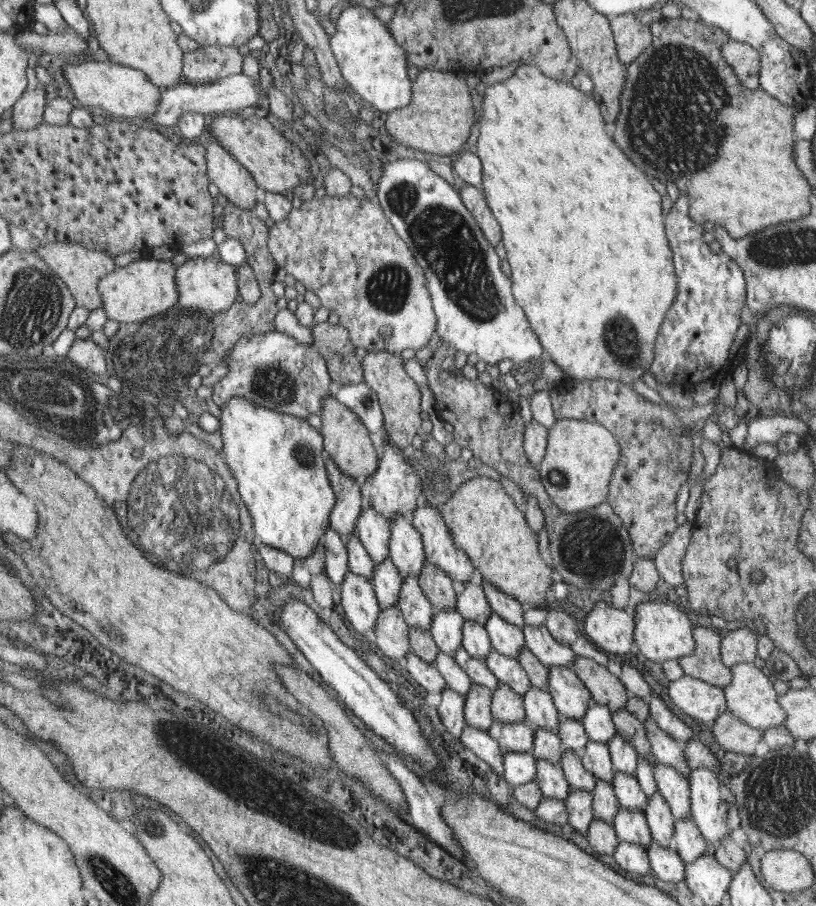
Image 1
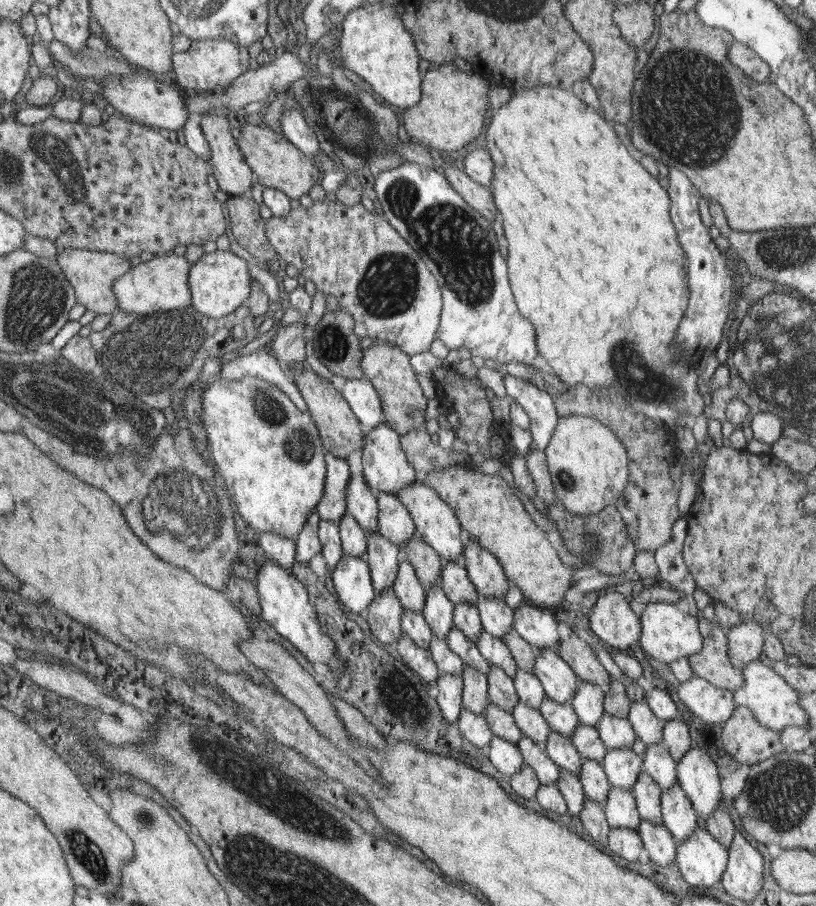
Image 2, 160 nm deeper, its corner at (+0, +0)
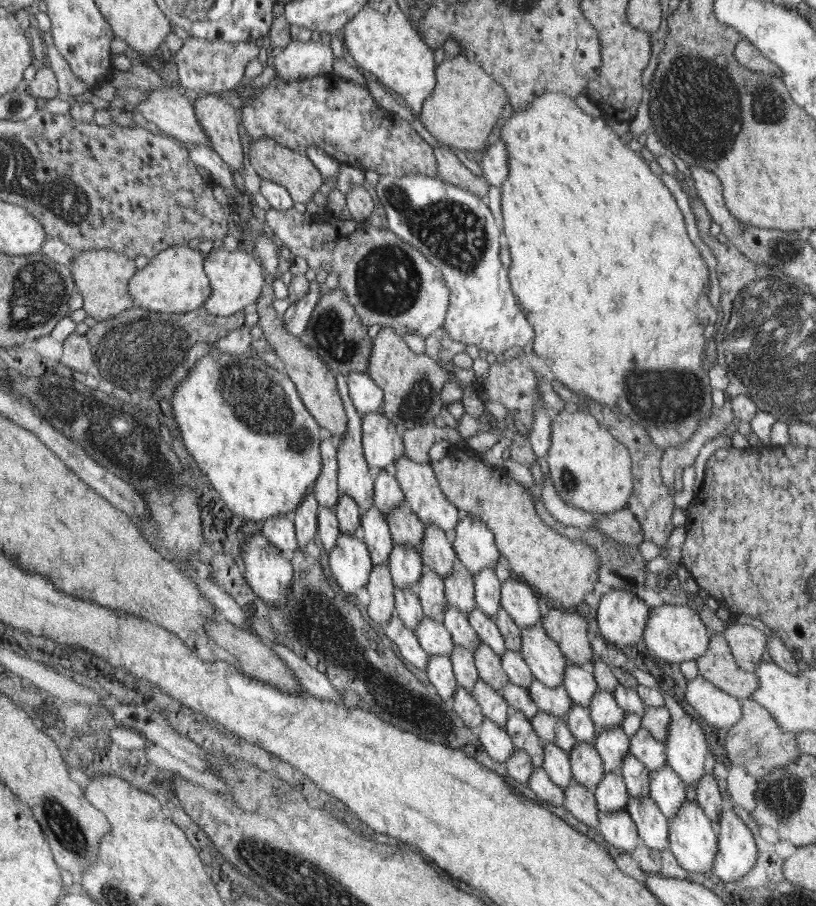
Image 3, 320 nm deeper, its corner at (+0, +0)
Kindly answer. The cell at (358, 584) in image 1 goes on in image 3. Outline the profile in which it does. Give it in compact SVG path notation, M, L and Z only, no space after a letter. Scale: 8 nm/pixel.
M341 533L336 540L336 548L332 548L329 554L328 564L343 592L355 595L357 589L367 586L373 562L366 548L366 543L363 542L359 534L348 536L348 534Z

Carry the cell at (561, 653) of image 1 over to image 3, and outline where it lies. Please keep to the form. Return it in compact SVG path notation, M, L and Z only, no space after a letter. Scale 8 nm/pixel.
M514 576L501 584L500 605L520 628L542 626L537 597L532 587Z

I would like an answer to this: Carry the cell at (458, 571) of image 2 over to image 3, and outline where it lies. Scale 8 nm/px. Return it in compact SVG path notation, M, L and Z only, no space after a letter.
M425 526L420 552L425 569L432 569L443 580L453 571L454 561L457 560L453 543L447 534L438 526Z

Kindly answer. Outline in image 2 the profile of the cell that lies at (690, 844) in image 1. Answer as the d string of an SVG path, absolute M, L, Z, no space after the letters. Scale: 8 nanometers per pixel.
M679 783L662 791L660 805L662 805L663 825L669 830L676 843L681 843L690 837L698 827L697 814Z

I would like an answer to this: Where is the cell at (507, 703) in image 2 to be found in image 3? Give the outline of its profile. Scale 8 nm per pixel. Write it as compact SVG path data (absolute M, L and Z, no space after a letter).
M482 642L473 652L473 658L479 677L494 690L502 692L509 678L502 669L501 658L490 646Z

